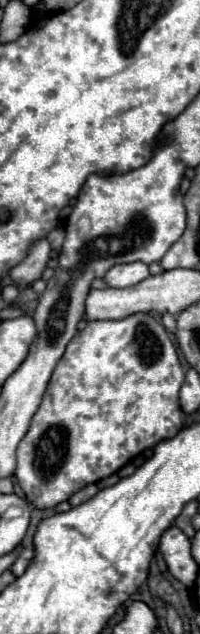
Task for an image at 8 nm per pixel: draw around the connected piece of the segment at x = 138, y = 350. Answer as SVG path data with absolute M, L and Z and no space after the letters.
M134 313L134 315L130 315L126 319L118 319L118 321L88 321L86 327L74 335L70 345L66 347L66 353L58 361L58 365L56 365L56 369L52 373L52 379L48 383L48 389L44 393L44 399L42 399L36 415L32 417L30 429L28 429L26 437L20 441L20 445L18 445L16 479L18 479L20 487L22 487L22 491L26 493L30 505L36 507L36 509L50 509L50 507L66 501L70 495L74 495L82 487L86 487L90 483L96 483L96 481L116 473L130 459L134 459L138 453L142 453L148 447L154 447L160 439L174 437L182 429L182 425L184 425L182 423L180 403L178 403L178 391L180 391L182 383L184 383L184 369L182 369L180 357L176 353L176 347L174 347L172 339L170 339L170 333L164 329L162 321L156 319L152 313Z

